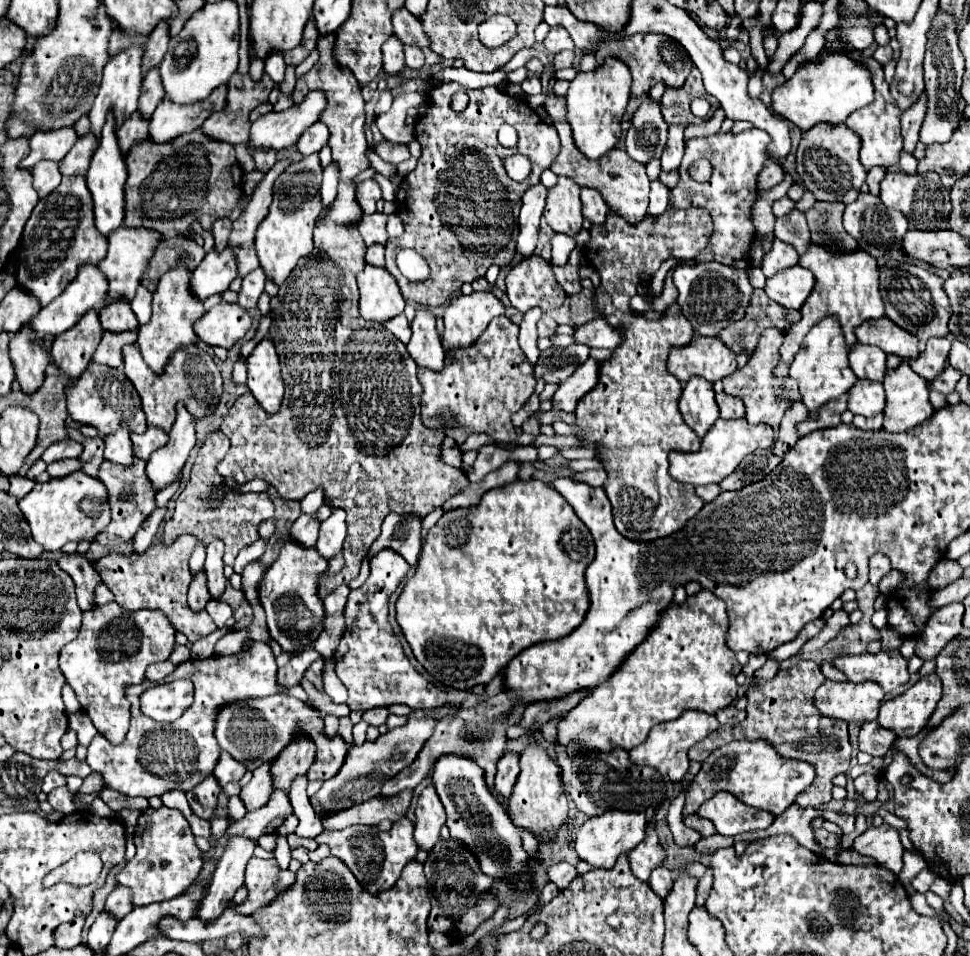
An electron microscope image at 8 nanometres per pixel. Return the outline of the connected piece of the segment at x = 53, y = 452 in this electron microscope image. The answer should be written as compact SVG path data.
M64 439L64 441L58 441L58 443L50 445L50 449L44 451L42 461L44 463L54 463L54 461L60 461L60 459L80 457L80 455L82 455L82 443L72 441L72 439Z

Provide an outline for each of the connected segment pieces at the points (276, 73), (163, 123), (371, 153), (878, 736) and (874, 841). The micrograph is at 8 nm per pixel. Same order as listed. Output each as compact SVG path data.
M272 53L268 59L266 59L266 73L270 75L270 79L274 83L282 83L284 81L284 71L286 71L286 63L282 59L282 53Z
M226 85L218 87L206 101L194 105L176 105L162 101L154 111L148 127L148 137L152 143L168 143L178 135L200 129L202 123L214 113L226 107Z
M369 147L366 154L370 161L370 167L374 168L386 178L389 178L397 172L396 166L384 162L371 147Z
M866 721L866 723L862 723L858 745L860 745L860 751L864 751L872 757L884 757L888 753L888 749L892 747L894 739L896 739L894 731L882 729L876 721Z
M886 823L880 827L866 829L866 833L862 833L860 837L854 839L852 849L858 855L874 857L880 867L894 871L894 875L900 875L900 871L902 871L904 847L898 839L898 831Z

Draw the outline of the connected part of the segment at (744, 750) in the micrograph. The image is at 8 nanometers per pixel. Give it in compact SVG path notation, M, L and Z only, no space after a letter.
M732 741L712 751L708 761L702 763L700 773L694 777L686 791L686 805L682 817L694 815L698 807L716 791L728 791L734 797L738 797L738 801L750 807L758 807L774 815L780 815L812 781L814 767L810 763L784 759L766 741Z

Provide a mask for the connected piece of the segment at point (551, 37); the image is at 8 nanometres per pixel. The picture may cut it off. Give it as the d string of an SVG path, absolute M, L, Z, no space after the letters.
M552 27L550 33L546 35L544 39L544 47L550 51L550 53L560 53L564 49L574 49L574 43L570 39L570 35L566 33L564 27Z

